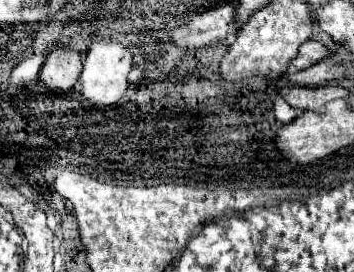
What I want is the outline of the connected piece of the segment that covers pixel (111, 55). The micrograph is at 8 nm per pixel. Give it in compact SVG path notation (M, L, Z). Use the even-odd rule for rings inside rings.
M107 39L107 41L95 41L87 53L87 59L83 61L83 71L79 75L79 93L95 103L97 107L109 107L121 101L129 87L129 73L133 69L133 49Z

